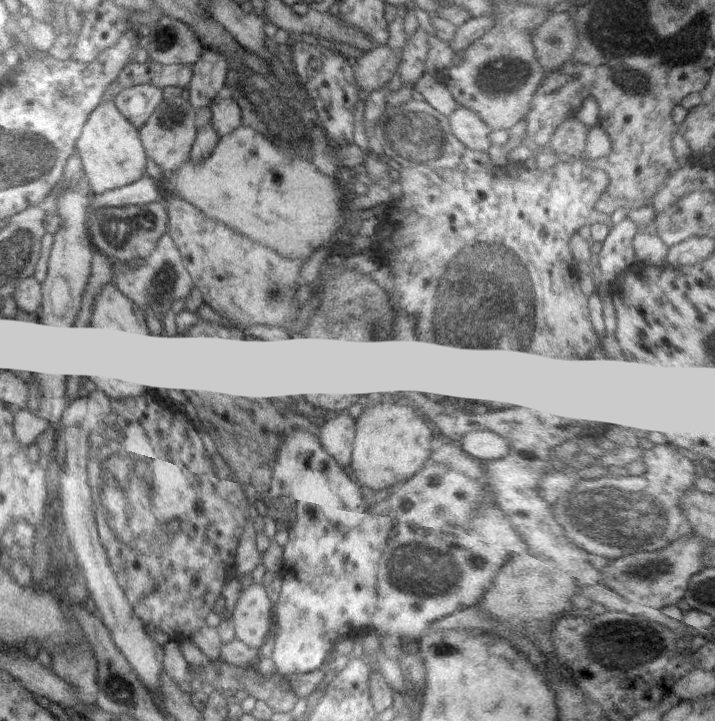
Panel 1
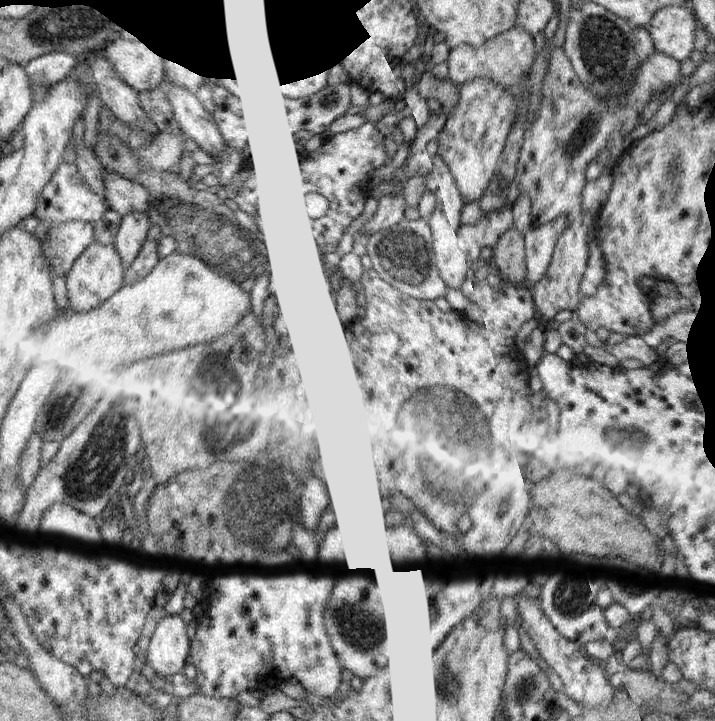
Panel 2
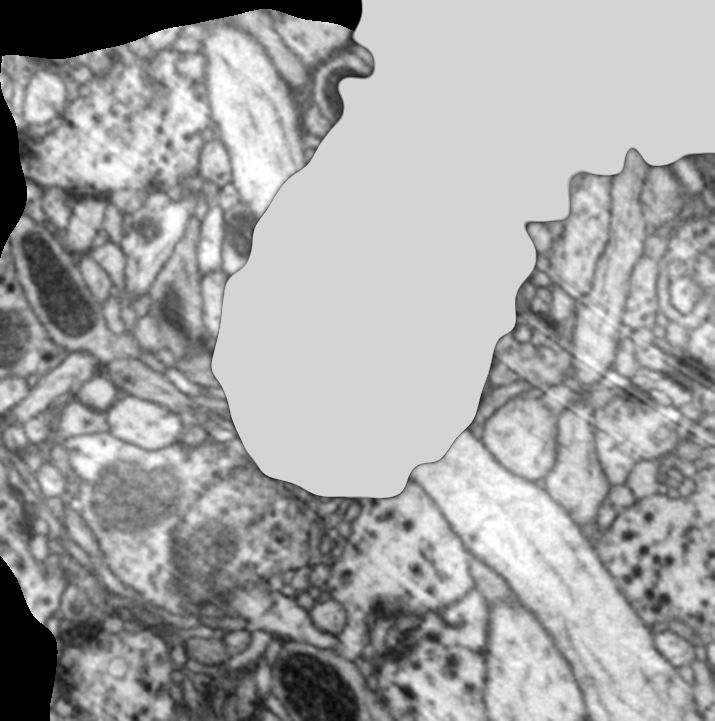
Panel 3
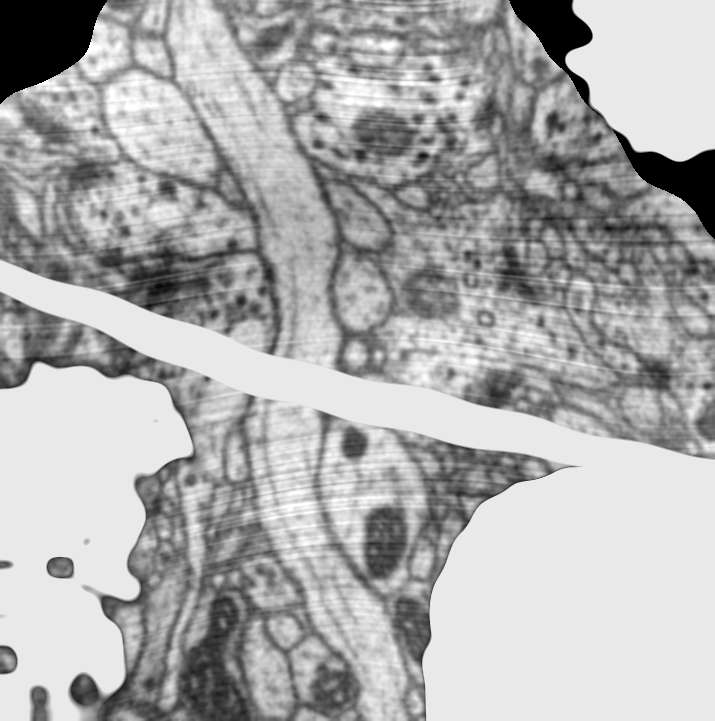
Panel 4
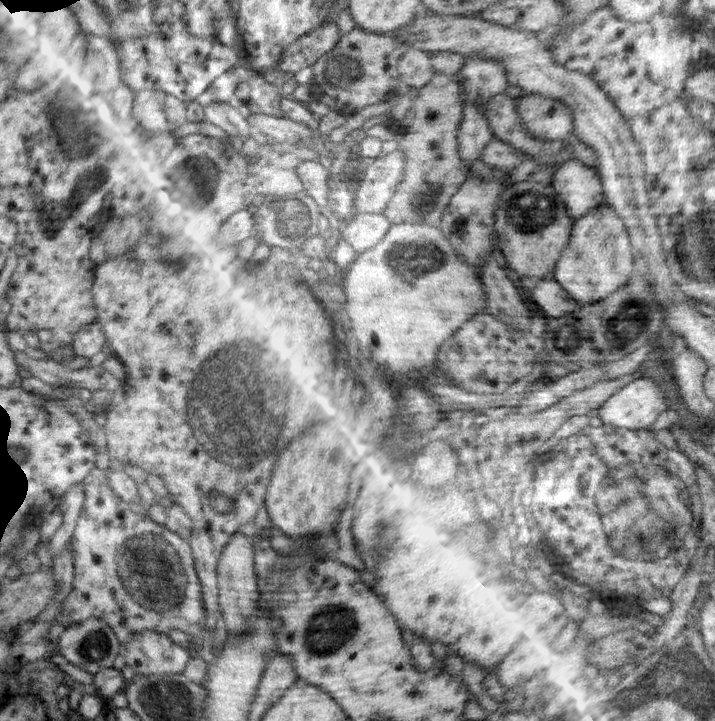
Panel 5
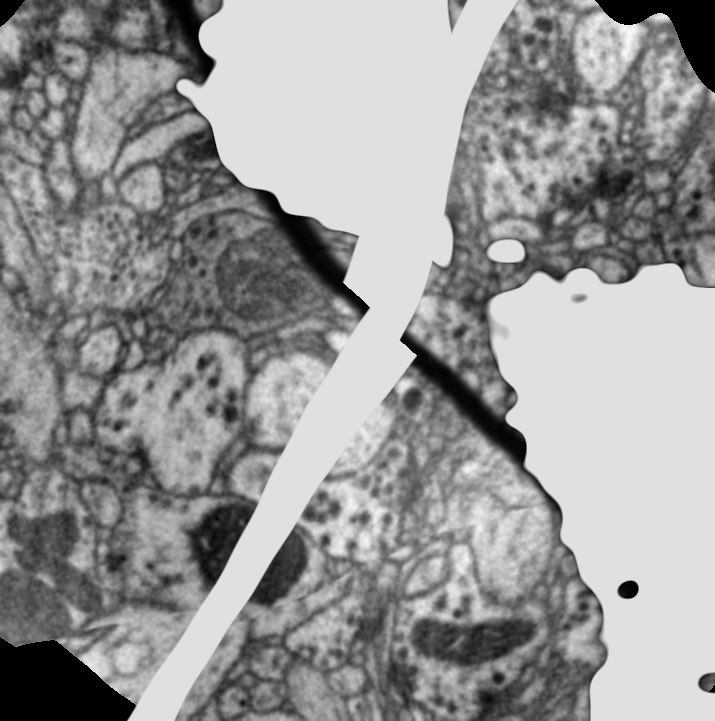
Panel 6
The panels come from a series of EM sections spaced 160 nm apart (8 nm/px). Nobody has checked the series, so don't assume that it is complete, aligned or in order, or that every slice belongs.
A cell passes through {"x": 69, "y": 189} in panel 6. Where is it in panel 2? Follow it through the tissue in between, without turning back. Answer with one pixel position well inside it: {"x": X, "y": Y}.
{"x": 92, "y": 465}

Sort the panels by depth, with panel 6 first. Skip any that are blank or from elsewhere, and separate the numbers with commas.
6, 2, 1, 5, 4, 3

